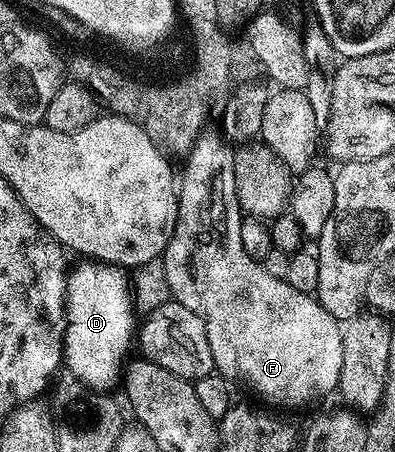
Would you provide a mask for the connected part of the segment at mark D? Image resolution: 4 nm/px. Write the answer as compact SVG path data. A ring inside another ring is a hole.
M81 260L78 261L78 266L68 271L69 283L65 289L65 348L63 351L63 362L69 370L74 374L75 377L79 378L80 383L88 384L92 389L95 390L104 390L106 392L112 391L114 388L113 385L118 385L119 379L123 374L123 361L121 362L121 357L125 354L125 349L129 346L129 341L134 341L135 338L135 322L133 326L133 316L134 314L134 301L131 293L131 282L127 277L126 271L119 266L111 266L107 262L94 262L92 260Z

